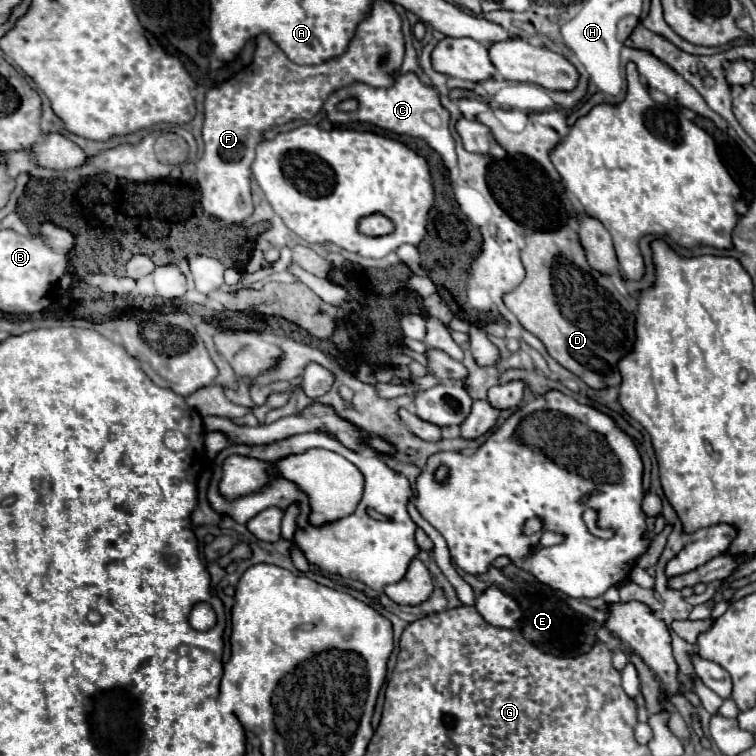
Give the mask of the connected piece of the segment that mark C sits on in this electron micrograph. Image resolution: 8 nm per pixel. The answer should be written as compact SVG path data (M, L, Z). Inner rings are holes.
M398 73L392 89L390 87L370 87L366 83L346 85L346 87L334 91L326 99L324 111L334 125L360 121L360 123L370 123L370 125L376 125L380 129L392 131L396 135L418 137L418 139L426 141L442 157L442 161L448 169L452 169L456 165L456 151L454 151L456 141L450 133L450 111L440 103L440 93L432 85L424 85L418 79L418 75L414 75L414 73ZM346 97L358 97L360 107L356 111L350 111L350 113L338 111L336 103L340 103Z

